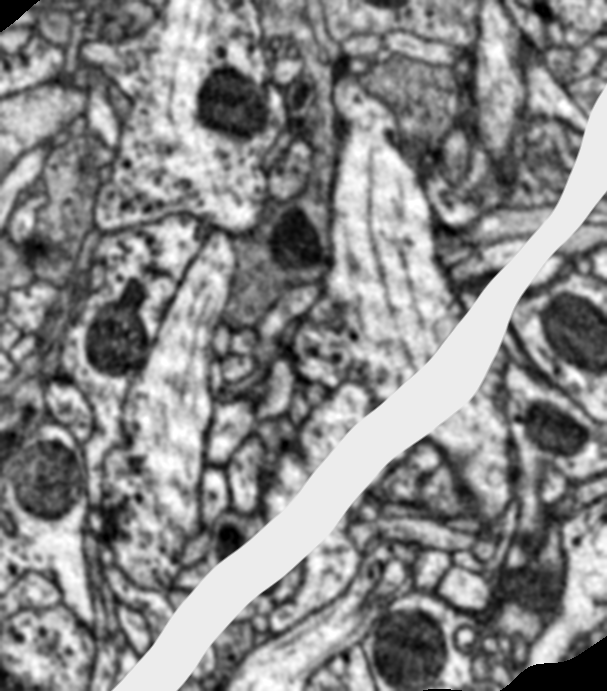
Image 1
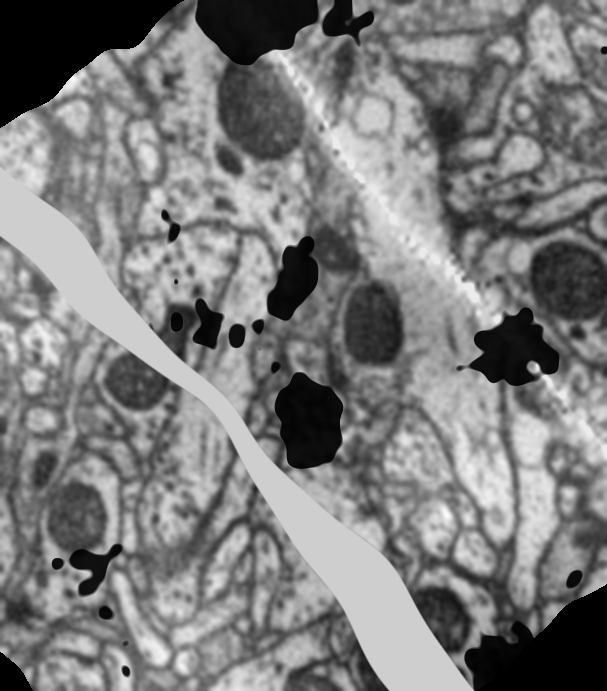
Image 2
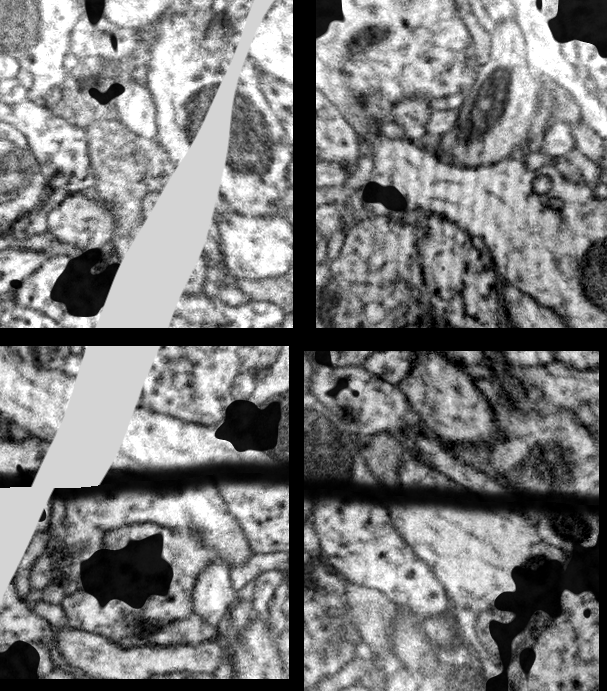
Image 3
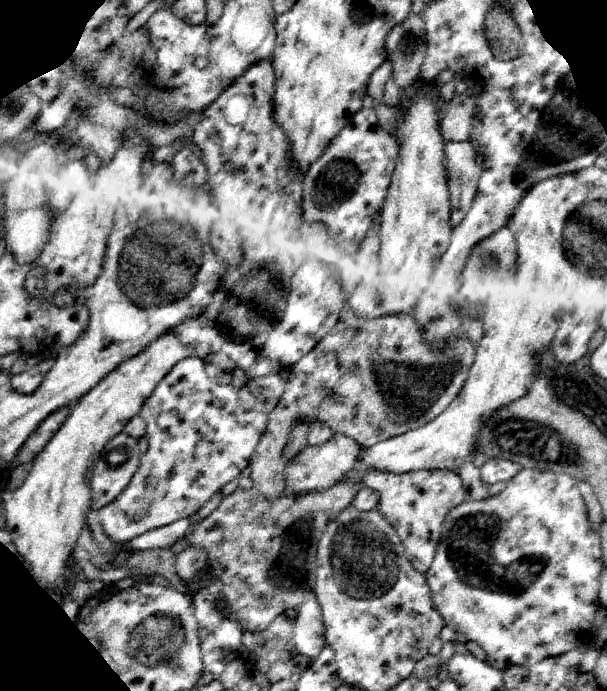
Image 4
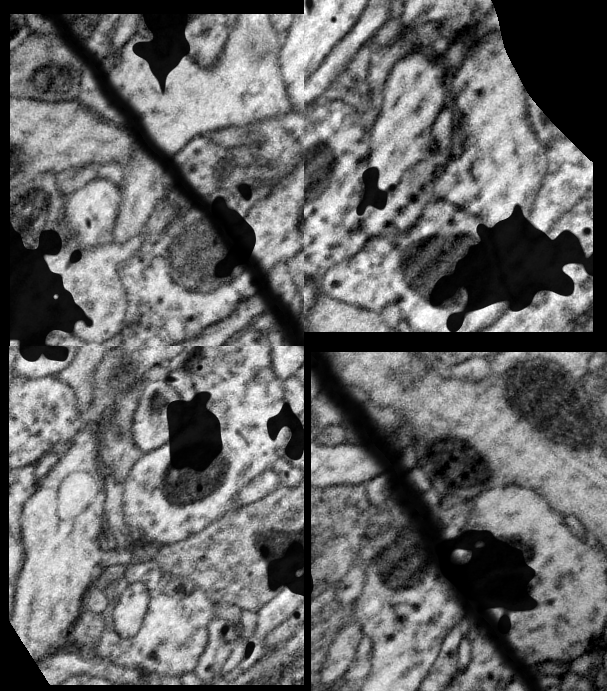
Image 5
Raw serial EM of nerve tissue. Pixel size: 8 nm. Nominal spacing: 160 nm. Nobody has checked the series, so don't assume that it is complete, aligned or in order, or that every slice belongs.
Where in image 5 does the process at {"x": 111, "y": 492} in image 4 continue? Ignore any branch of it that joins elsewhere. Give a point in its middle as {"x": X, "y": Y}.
{"x": 156, "y": 421}

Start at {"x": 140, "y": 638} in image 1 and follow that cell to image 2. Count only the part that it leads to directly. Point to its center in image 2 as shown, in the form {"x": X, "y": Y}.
{"x": 154, "y": 651}

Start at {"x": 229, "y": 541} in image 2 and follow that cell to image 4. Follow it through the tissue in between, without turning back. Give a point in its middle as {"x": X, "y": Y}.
{"x": 309, "y": 634}

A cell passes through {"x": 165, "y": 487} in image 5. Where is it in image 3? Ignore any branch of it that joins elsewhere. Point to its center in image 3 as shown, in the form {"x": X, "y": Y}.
{"x": 187, "y": 357}

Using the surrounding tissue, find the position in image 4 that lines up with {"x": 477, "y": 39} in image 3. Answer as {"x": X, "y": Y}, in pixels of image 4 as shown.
{"x": 584, "y": 510}

